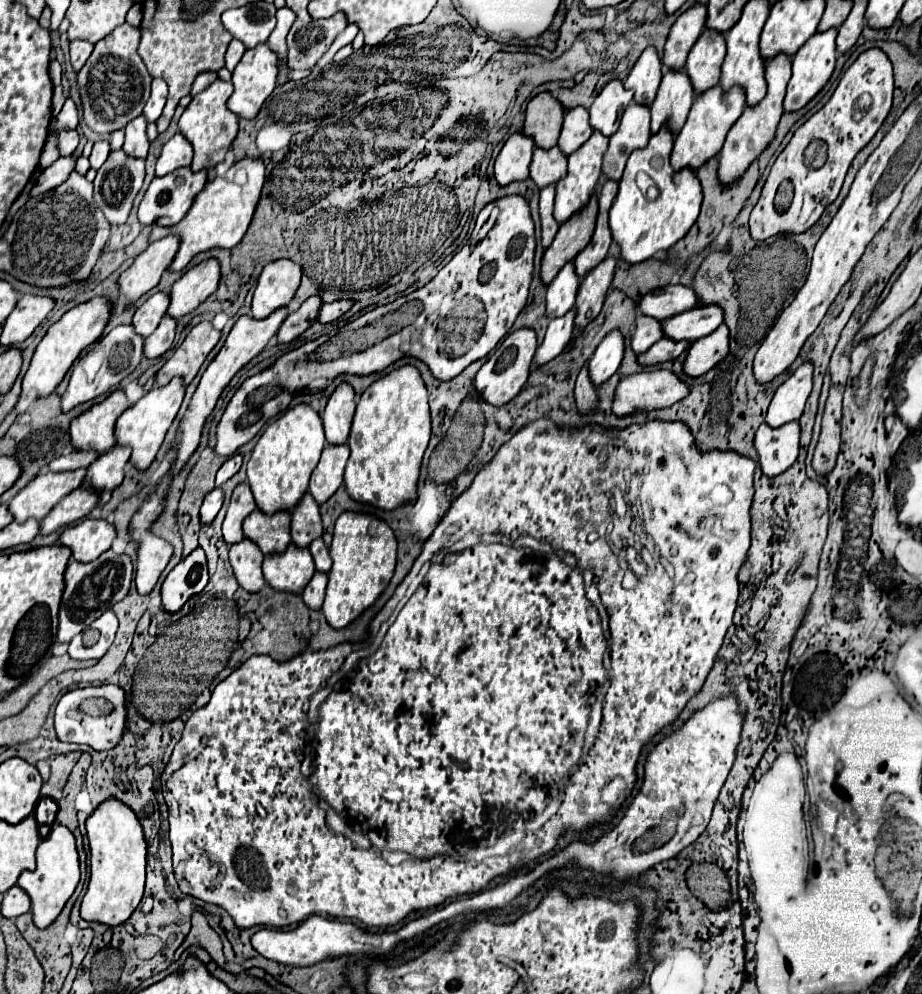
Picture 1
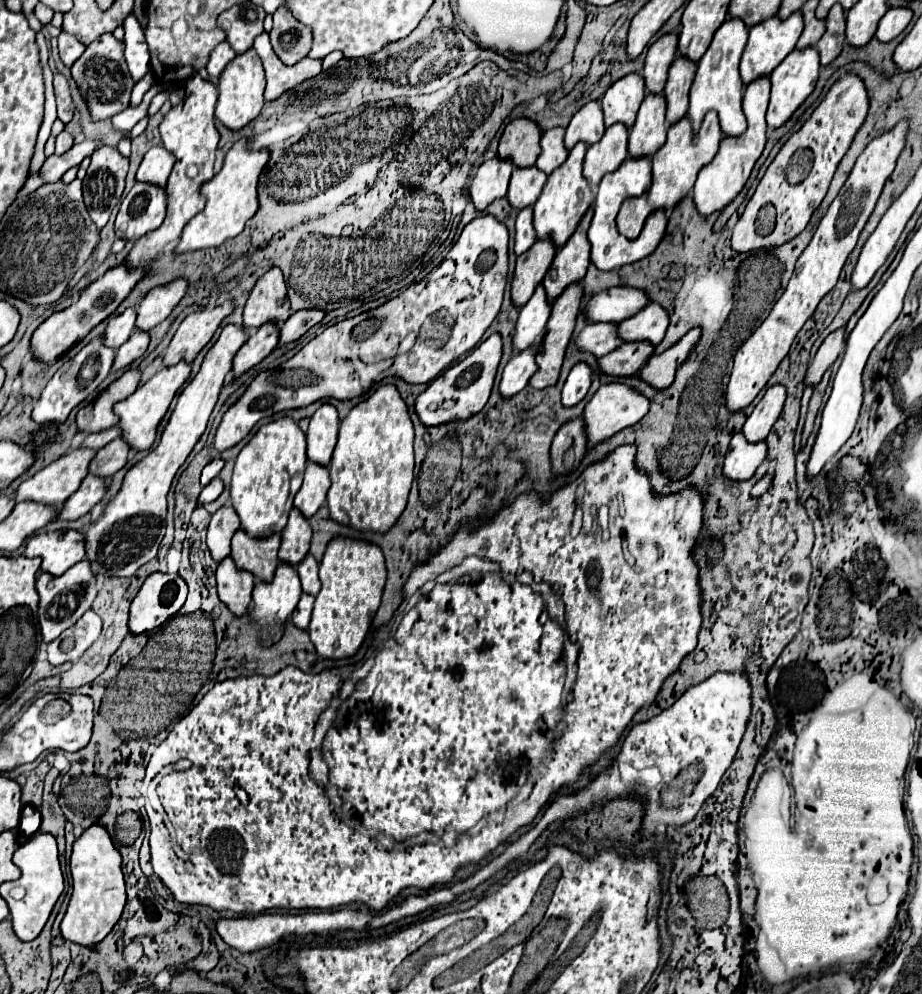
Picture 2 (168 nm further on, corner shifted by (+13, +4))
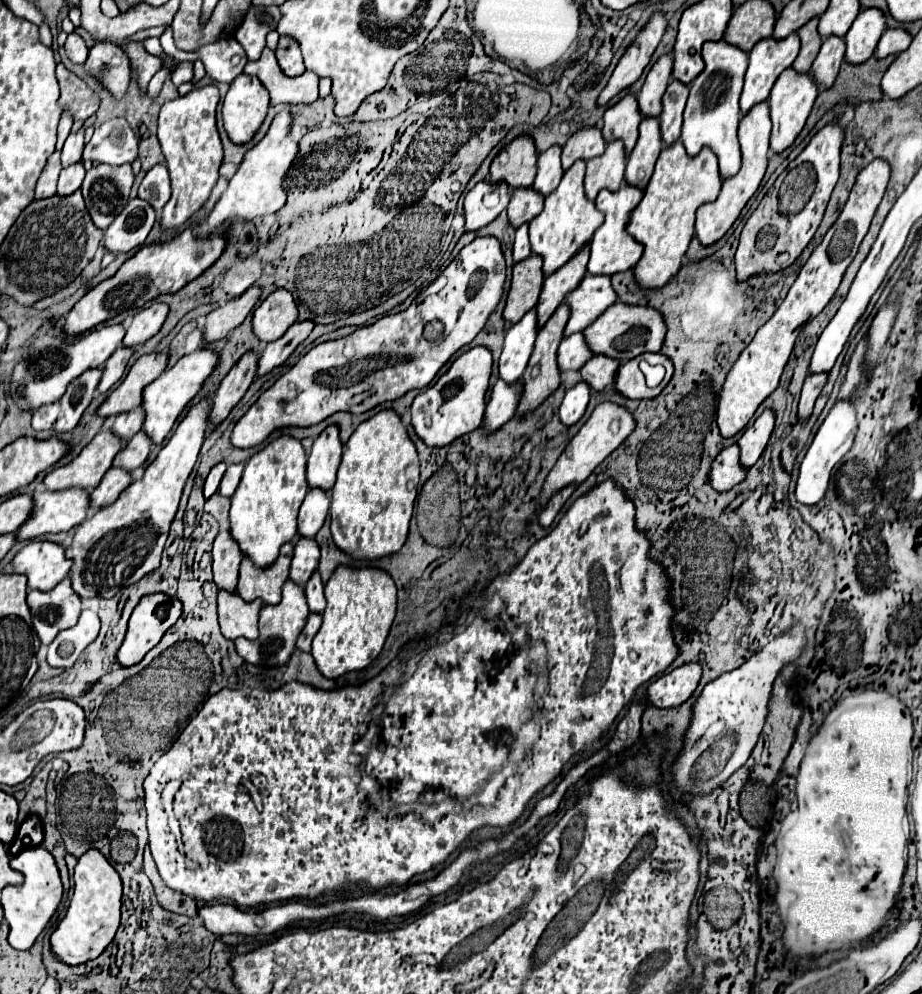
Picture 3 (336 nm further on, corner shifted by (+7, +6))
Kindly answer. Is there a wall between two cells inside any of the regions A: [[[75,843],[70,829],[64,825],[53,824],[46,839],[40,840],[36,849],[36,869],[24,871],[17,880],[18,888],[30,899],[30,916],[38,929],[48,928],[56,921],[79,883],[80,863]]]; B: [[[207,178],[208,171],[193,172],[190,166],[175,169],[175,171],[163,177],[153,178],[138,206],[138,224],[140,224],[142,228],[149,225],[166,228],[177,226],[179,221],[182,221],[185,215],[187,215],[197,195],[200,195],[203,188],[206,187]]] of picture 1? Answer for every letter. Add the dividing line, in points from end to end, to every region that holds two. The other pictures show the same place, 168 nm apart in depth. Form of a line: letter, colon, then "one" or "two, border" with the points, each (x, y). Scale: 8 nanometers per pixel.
A: one
B: one

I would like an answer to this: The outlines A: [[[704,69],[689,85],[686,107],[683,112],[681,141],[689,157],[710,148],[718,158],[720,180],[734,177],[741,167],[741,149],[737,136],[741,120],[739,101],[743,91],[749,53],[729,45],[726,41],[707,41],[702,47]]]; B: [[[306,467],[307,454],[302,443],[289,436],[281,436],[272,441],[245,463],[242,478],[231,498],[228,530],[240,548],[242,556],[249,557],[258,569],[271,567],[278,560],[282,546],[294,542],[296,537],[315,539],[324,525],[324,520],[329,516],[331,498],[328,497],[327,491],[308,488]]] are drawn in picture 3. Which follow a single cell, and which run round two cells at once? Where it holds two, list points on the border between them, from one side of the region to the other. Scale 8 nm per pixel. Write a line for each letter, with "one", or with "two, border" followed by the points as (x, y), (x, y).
A: one
B: two, border (309, 489), (301, 502), (296, 517), (297, 536)

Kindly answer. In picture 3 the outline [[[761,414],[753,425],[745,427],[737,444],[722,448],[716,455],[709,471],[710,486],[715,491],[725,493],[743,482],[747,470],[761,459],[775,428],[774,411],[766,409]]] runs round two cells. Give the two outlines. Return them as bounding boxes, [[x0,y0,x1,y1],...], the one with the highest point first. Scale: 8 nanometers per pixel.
[[738,409,775,470],[709,444,747,493]]

